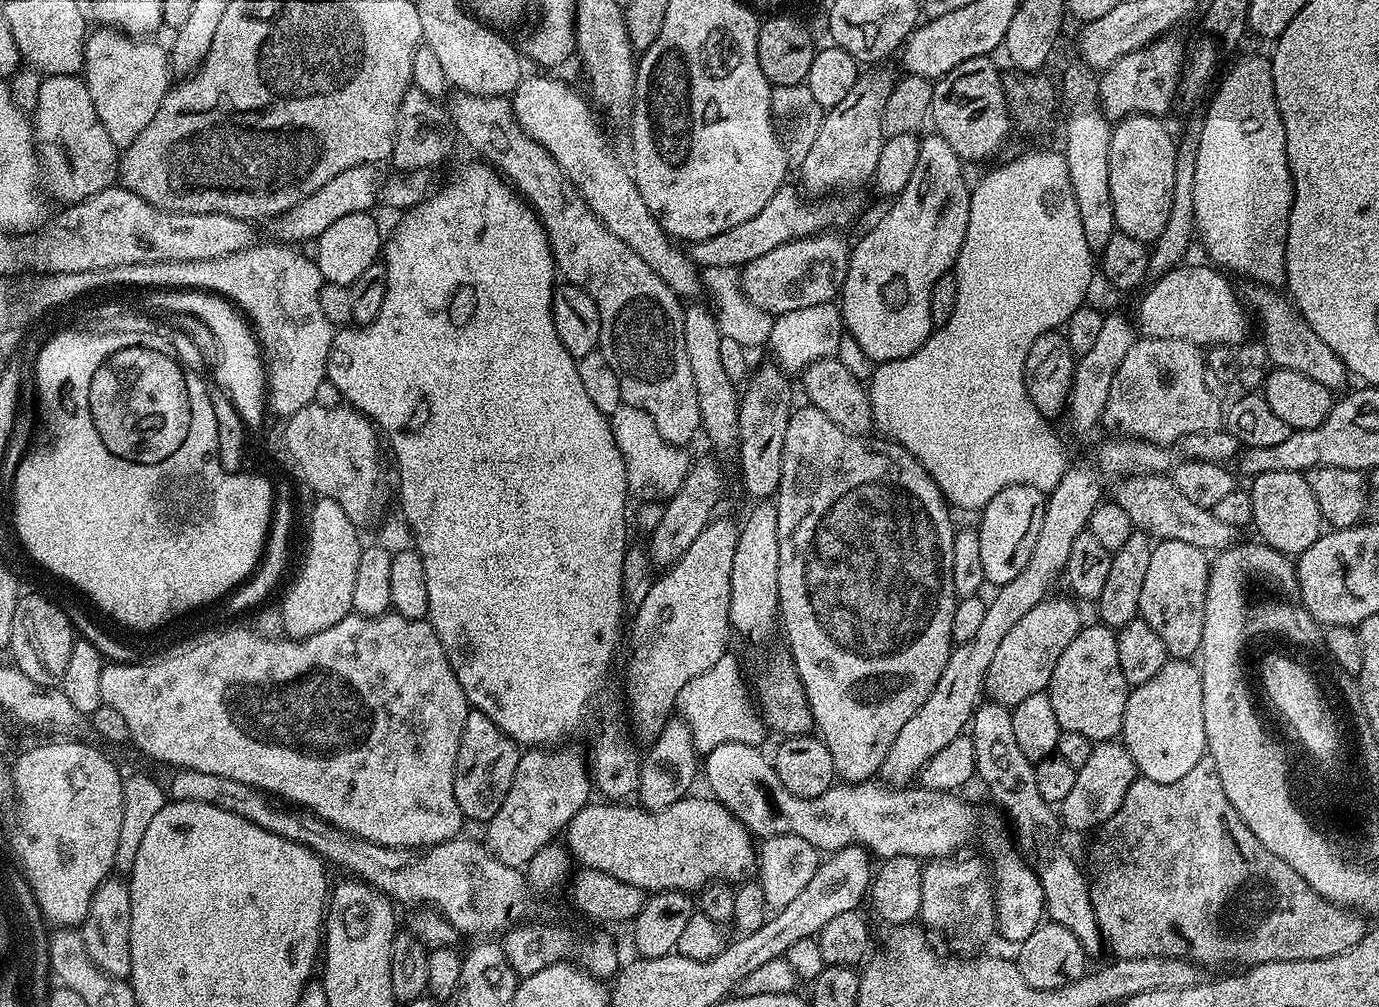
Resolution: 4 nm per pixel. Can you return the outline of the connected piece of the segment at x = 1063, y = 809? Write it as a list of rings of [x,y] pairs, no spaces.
[[[1097,743],[1086,766],[1076,769],[1074,787],[1070,789],[1070,794],[1066,794],[1064,801],[1058,805],[1058,816],[1063,827],[1072,832],[1089,831],[1088,833],[1099,829],[1118,810],[1118,806],[1122,806],[1126,790],[1130,790],[1130,786],[1137,779],[1136,763],[1123,743]]]

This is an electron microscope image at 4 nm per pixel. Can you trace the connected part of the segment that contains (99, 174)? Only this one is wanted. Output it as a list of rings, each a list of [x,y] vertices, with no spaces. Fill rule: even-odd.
[[[44,76],[42,90],[38,90],[38,106],[31,117],[36,138],[36,151],[46,169],[46,180],[52,183],[52,192],[65,205],[71,206],[90,198],[102,190],[113,187],[118,180],[118,149],[110,142],[106,126],[98,122],[94,102],[90,102],[90,90],[80,76]]]

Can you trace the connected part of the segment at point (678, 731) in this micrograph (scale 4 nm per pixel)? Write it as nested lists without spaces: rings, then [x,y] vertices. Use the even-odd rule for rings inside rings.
[[[670,718],[658,734],[656,740],[647,745],[648,753],[643,753],[640,762],[640,786],[638,789],[639,807],[650,812],[666,810],[674,802],[684,799],[693,791],[692,779],[698,776],[698,753],[690,726],[683,718]]]

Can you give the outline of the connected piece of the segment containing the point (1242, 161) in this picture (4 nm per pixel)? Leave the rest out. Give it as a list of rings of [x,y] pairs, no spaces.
[[[1267,55],[1248,56],[1226,72],[1223,73],[1224,81],[1223,76],[1219,81],[1220,89],[1208,113],[1202,116],[1204,125],[1194,174],[1198,240],[1204,243],[1207,259],[1213,265],[1229,273],[1237,272],[1252,284],[1280,286],[1286,278],[1286,230],[1292,209],[1292,175],[1286,158],[1286,134],[1274,94],[1272,61]]]

